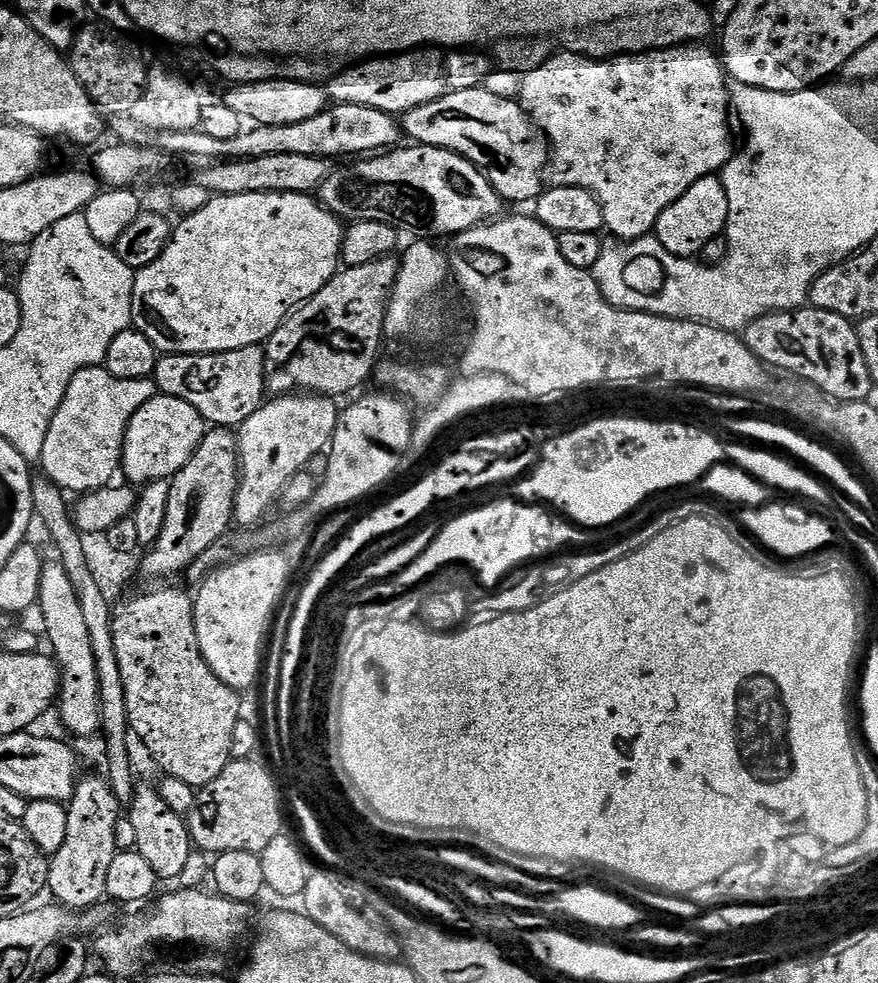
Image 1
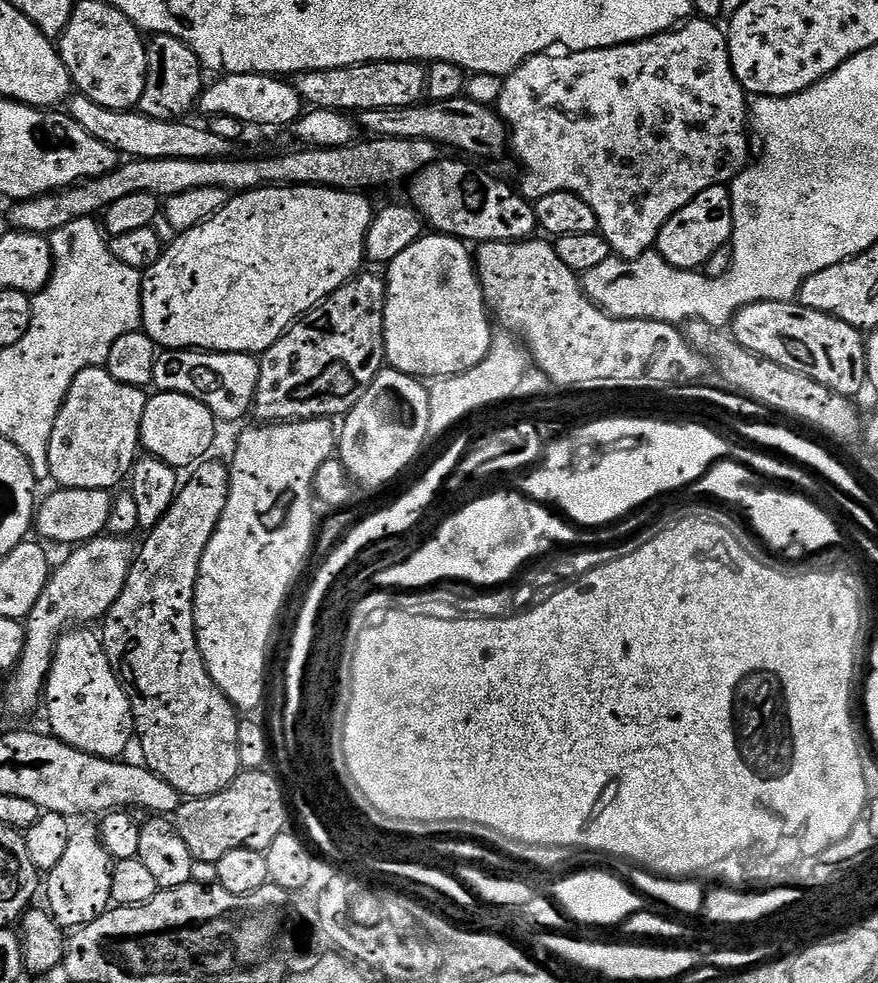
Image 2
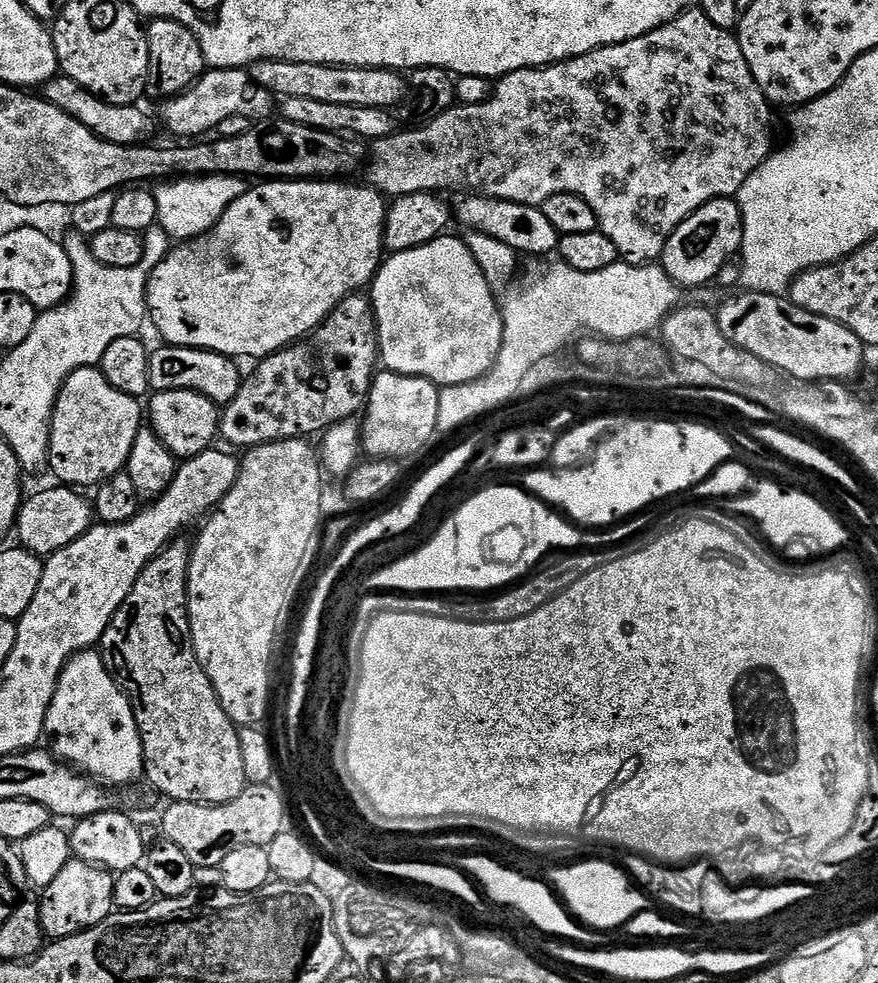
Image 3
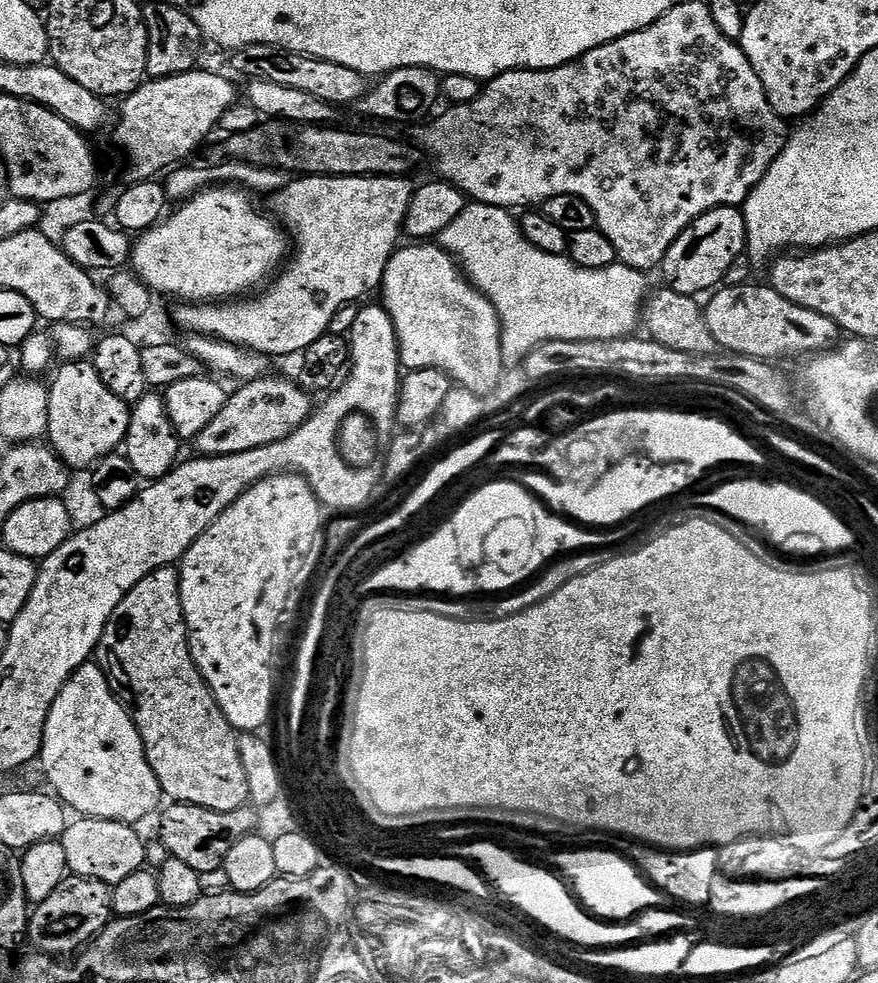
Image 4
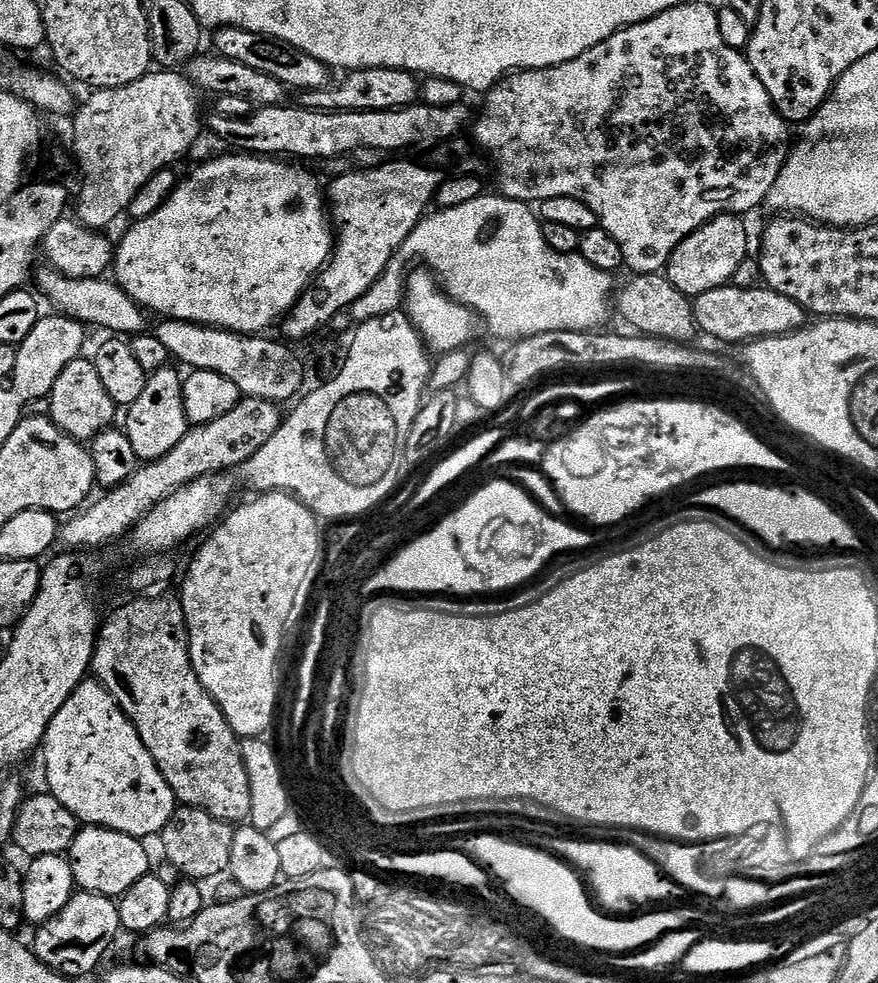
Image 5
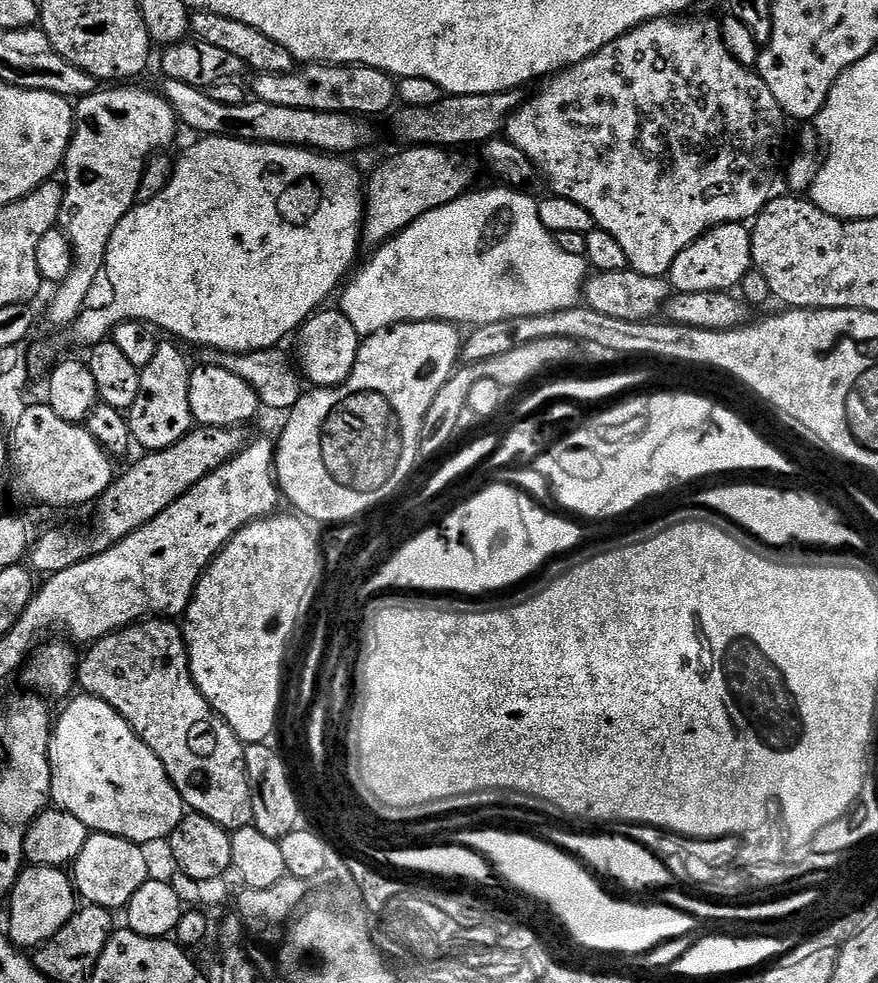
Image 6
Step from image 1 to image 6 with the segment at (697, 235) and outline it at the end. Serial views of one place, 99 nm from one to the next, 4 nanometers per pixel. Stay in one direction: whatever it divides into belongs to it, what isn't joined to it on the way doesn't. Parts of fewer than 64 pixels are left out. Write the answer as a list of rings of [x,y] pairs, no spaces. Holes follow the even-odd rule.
[[[743,223],[719,224],[705,236],[699,236],[689,248],[682,250],[682,254],[678,254],[672,264],[670,284],[676,292],[727,292],[739,286],[743,276],[753,268],[751,231]]]

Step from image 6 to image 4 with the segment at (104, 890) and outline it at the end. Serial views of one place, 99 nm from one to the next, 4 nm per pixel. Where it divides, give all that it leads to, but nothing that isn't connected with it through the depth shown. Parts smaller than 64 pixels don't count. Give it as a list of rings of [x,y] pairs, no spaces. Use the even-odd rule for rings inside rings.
[[[73,819],[60,839],[66,852],[69,871],[73,875],[90,877],[91,880],[102,881],[109,886],[115,886],[130,874],[141,871],[146,863],[145,839],[136,831],[133,825],[106,819]]]

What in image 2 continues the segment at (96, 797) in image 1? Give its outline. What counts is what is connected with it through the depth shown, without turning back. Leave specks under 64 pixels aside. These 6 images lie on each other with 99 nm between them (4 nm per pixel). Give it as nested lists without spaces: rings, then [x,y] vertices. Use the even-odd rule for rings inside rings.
[[[84,822],[80,829],[73,831],[66,842],[66,850],[52,871],[46,876],[46,892],[48,888],[47,911],[57,920],[60,927],[65,930],[75,930],[84,927],[85,924],[94,922],[102,913],[108,911],[112,904],[112,870],[114,859],[100,839],[100,829],[95,823]]]

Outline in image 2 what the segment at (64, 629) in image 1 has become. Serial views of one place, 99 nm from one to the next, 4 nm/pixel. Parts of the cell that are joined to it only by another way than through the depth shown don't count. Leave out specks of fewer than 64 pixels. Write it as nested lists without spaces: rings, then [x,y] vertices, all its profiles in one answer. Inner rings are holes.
[[[76,626],[61,636],[52,655],[52,665],[44,686],[43,699],[48,704],[51,735],[104,760],[123,757],[128,743],[134,740],[132,704],[119,675],[110,666],[104,641],[84,626]]]

